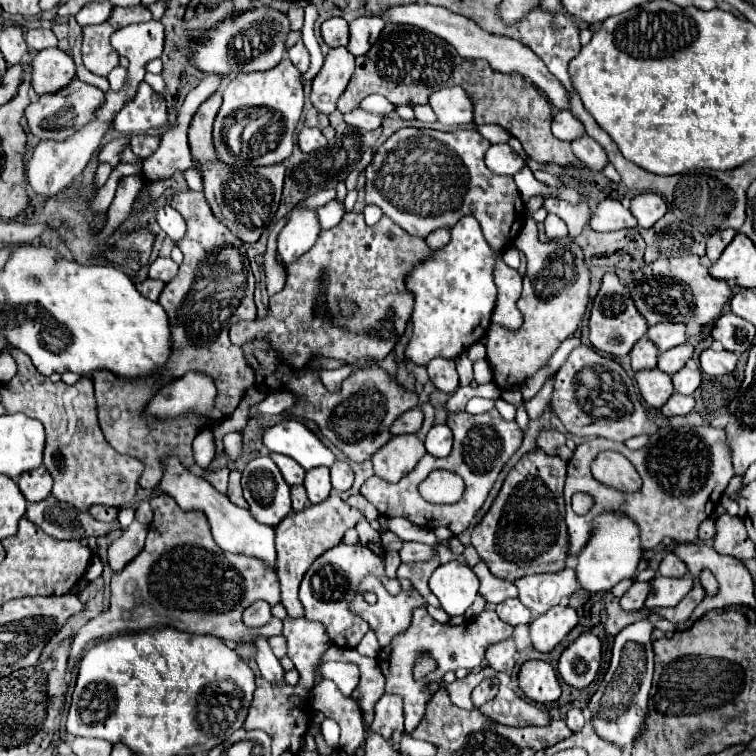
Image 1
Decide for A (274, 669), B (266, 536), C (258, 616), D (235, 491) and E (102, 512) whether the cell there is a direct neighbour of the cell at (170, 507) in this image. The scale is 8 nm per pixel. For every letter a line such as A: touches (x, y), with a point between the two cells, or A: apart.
A: touches (259, 635)
B: touches (211, 533)
C: touches (246, 608)
D: apart
E: apart

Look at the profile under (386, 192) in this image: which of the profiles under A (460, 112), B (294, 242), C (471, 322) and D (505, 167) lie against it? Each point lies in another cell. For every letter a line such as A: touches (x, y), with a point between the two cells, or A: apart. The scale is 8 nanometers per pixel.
A: touches (462, 126)
B: apart
C: touches (480, 229)
D: touches (489, 168)

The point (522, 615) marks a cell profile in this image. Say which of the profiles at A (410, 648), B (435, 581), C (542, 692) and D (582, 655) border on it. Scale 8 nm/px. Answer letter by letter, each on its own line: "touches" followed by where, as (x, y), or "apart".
A: touches (503, 620)
B: apart
C: apart
D: apart

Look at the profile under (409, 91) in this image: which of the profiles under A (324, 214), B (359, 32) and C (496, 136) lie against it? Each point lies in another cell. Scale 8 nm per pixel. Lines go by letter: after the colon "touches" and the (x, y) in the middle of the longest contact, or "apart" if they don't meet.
A: apart
B: touches (373, 43)
C: touches (496, 124)

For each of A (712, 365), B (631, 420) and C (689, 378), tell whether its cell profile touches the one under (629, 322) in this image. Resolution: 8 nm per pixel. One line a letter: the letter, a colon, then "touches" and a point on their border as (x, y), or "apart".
A: apart
B: touches (603, 353)
C: apart

